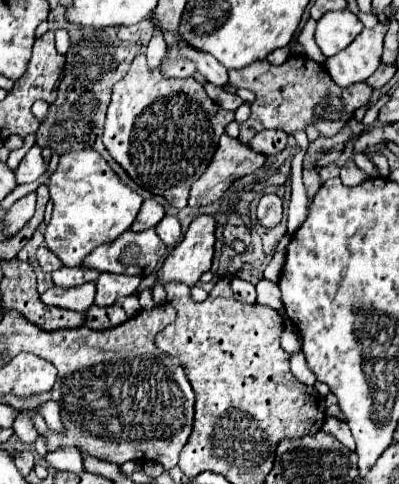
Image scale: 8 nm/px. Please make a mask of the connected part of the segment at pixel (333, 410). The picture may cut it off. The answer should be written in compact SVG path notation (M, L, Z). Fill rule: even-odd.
M329 394L327 398L325 398L325 408L327 408L327 416L333 416L333 418L339 418L339 420L347 420L345 418L345 414L341 412L341 408L337 406L337 398L333 396L333 394Z

